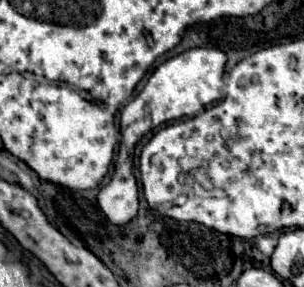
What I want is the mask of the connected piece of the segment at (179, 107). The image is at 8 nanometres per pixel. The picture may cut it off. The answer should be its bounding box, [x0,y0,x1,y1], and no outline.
[121,47,227,129]

